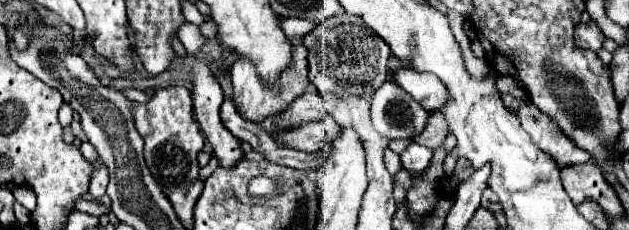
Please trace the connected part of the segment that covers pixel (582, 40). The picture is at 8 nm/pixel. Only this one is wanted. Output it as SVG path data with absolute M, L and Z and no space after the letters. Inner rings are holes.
M591 19L589 23L579 23L575 27L575 45L591 51L599 51L605 41L605 35L601 33L599 25Z

